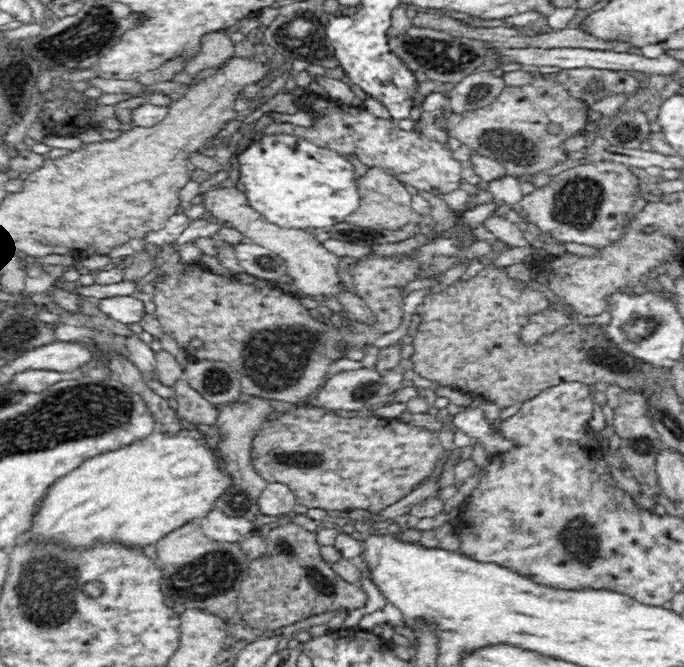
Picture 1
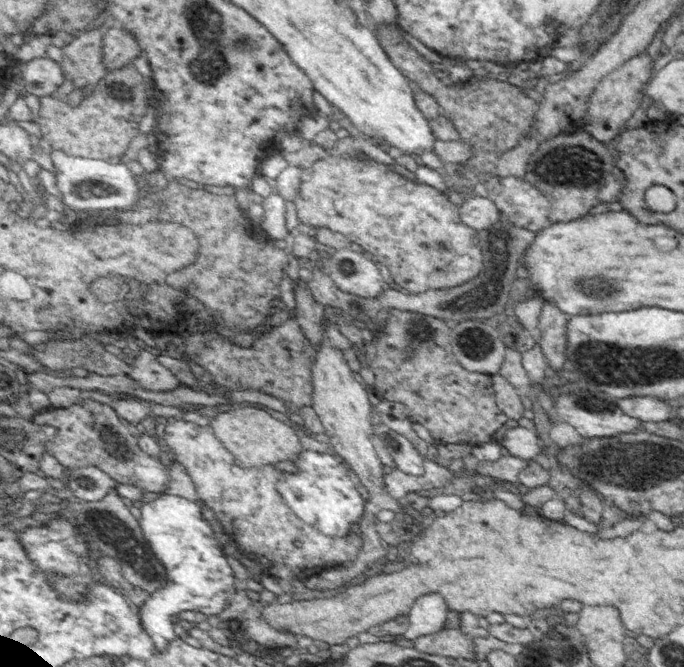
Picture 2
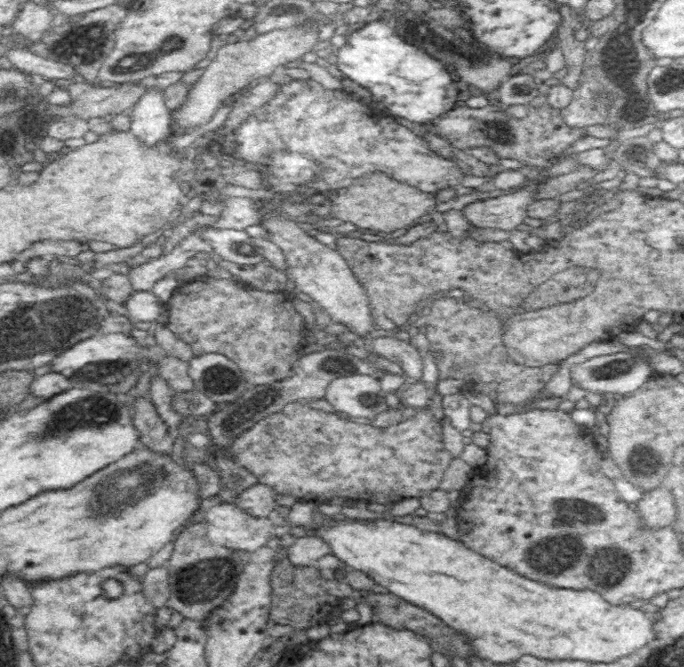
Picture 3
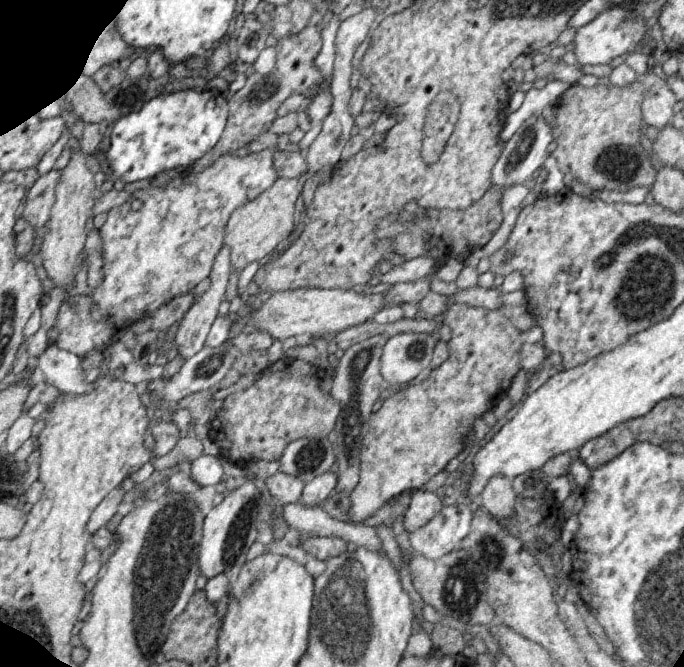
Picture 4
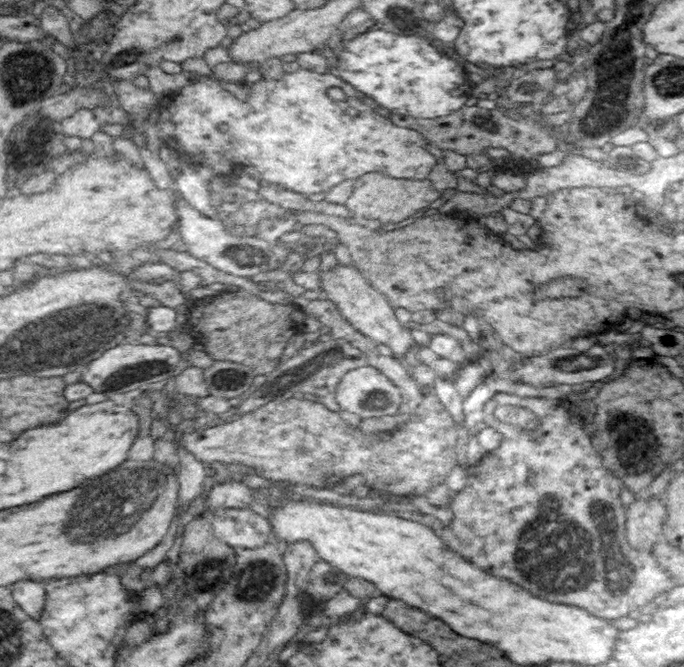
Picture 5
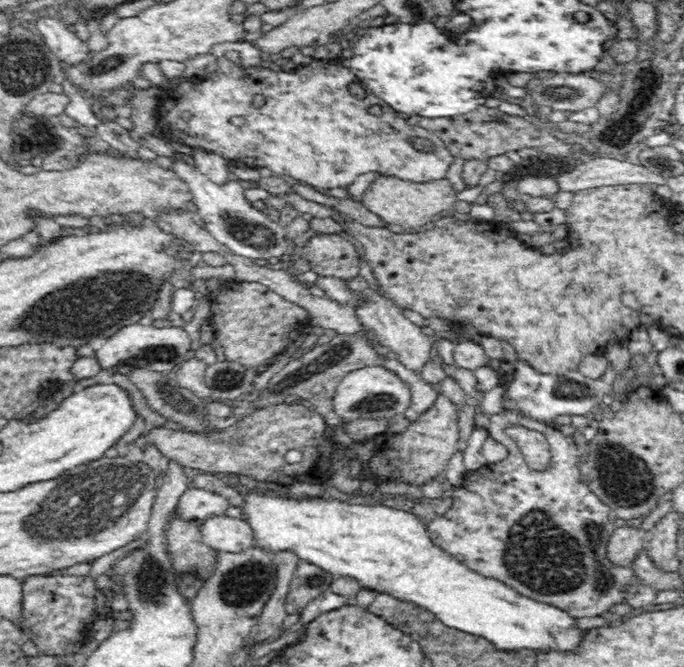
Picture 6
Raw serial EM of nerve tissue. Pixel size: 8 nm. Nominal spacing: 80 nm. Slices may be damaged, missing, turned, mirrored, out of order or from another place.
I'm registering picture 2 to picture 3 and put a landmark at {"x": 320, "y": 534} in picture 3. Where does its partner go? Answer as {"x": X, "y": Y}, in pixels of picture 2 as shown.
{"x": 444, "y": 160}

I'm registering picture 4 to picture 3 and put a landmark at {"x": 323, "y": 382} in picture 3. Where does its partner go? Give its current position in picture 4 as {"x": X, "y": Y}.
{"x": 370, "y": 377}

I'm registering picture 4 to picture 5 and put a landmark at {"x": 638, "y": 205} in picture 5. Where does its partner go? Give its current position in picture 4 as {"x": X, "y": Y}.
{"x": 414, "y": 0}

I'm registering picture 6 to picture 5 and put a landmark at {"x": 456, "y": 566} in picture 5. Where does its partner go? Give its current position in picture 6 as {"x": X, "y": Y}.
{"x": 443, "y": 558}

